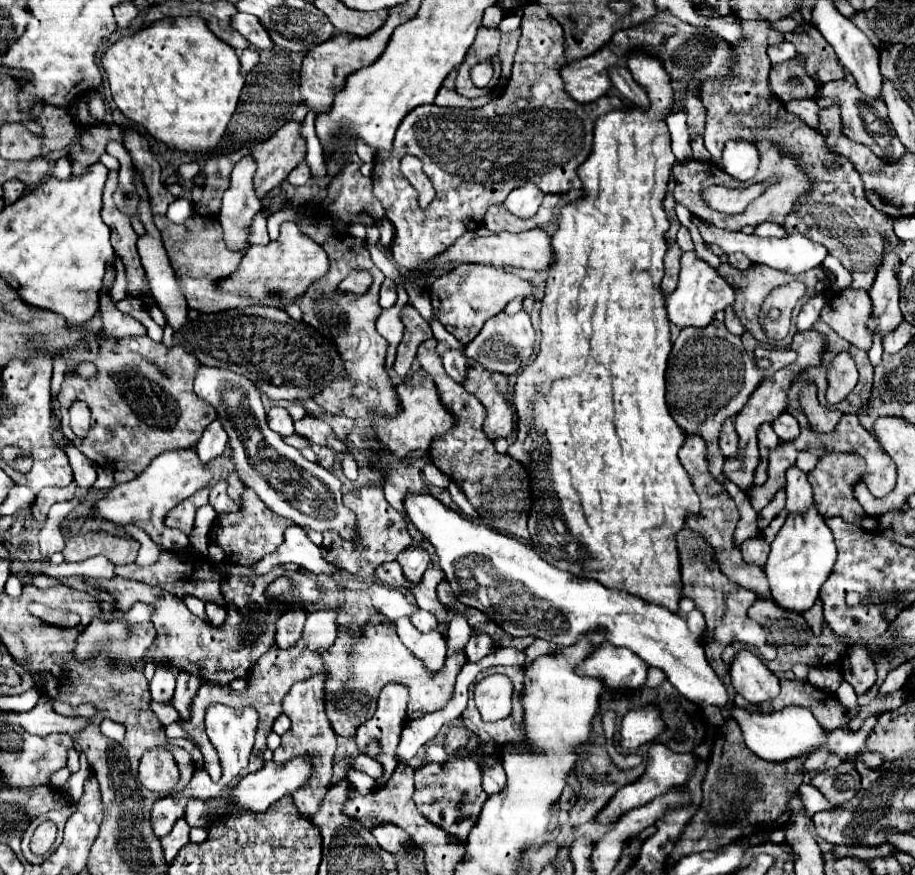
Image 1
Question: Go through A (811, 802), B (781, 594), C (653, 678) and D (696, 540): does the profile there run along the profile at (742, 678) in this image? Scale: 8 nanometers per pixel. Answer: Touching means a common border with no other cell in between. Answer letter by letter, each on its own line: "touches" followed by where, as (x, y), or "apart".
A: apart
B: apart
C: apart
D: touches (758, 654)

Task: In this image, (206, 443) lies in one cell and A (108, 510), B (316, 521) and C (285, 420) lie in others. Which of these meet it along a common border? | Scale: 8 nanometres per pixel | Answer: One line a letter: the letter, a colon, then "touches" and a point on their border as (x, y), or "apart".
A: touches (199, 456)
B: touches (224, 428)
C: apart

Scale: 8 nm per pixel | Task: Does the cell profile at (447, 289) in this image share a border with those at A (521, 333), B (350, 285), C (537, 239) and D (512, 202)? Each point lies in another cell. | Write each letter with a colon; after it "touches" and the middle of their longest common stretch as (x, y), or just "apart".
A: touches (482, 326)
B: apart
C: touches (485, 264)
D: apart

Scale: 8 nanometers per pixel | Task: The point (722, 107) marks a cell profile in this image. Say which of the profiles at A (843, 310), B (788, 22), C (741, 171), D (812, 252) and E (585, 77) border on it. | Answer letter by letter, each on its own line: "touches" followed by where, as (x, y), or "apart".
A: touches (858, 289)
B: touches (776, 29)
C: touches (734, 139)
D: touches (810, 239)
E: touches (733, 67)

